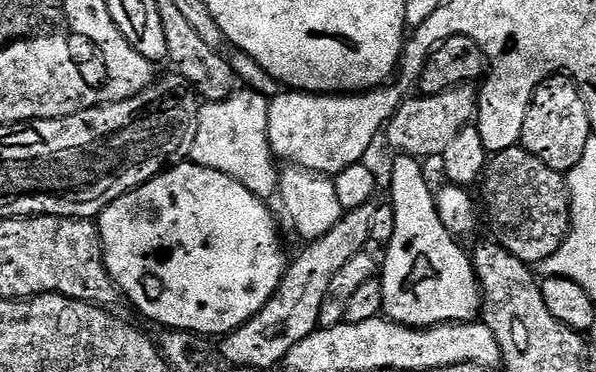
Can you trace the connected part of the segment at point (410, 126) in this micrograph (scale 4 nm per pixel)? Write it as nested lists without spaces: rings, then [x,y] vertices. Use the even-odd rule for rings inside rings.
[[[463,83],[458,87],[447,89],[443,93],[434,95],[418,94],[417,99],[406,98],[401,107],[390,117],[387,126],[384,128],[384,138],[389,138],[389,143],[394,147],[394,152],[408,155],[418,161],[426,161],[432,157],[440,157],[443,149],[447,149],[448,143],[463,129],[470,126],[477,118],[477,104],[479,102],[479,91],[476,86]]]

